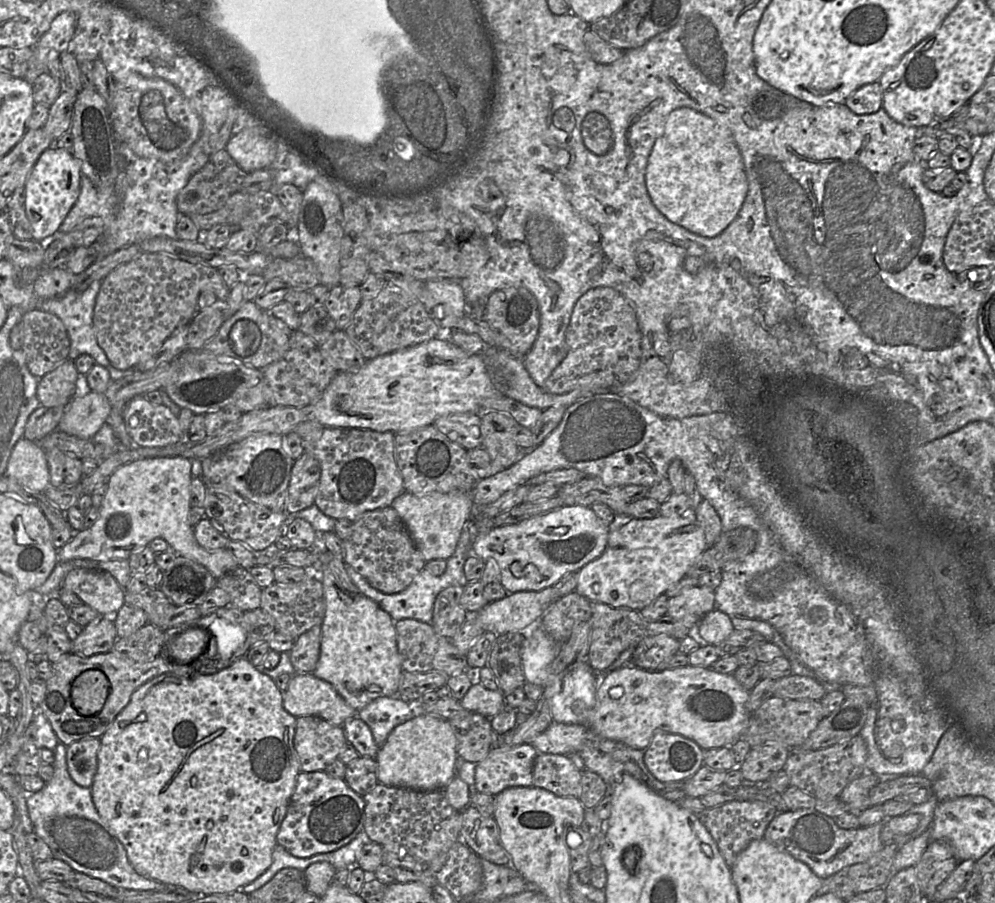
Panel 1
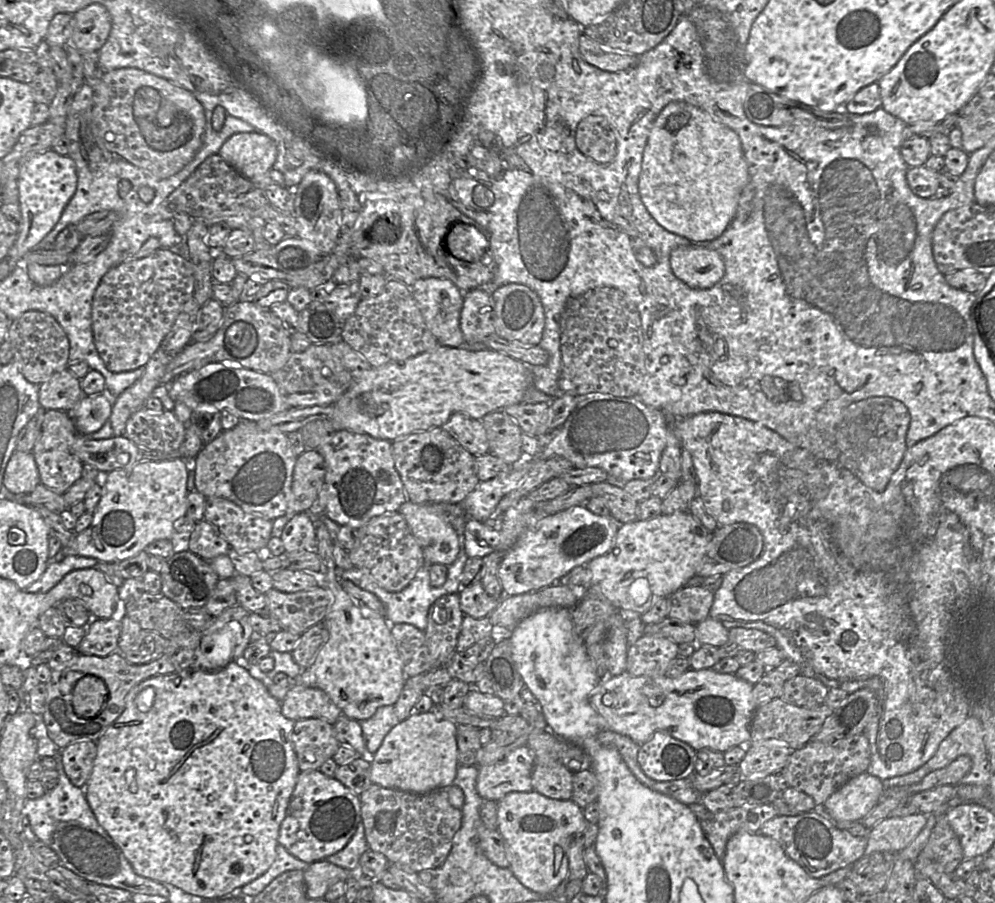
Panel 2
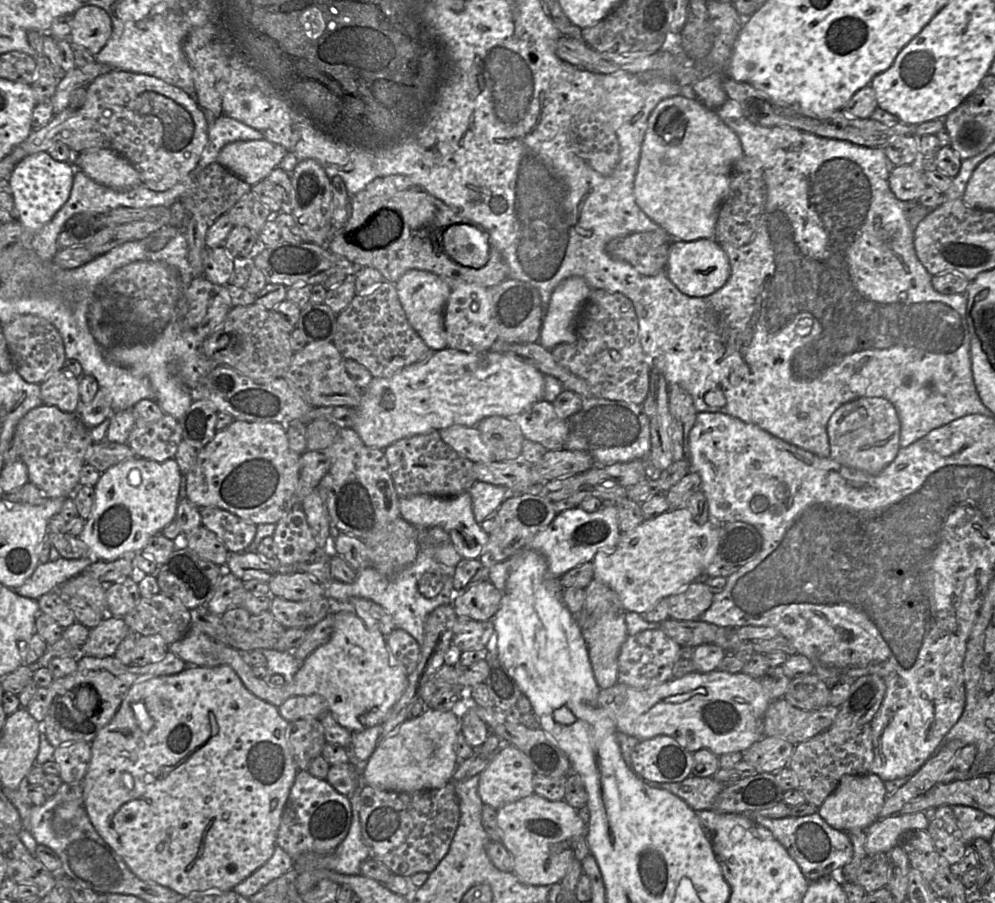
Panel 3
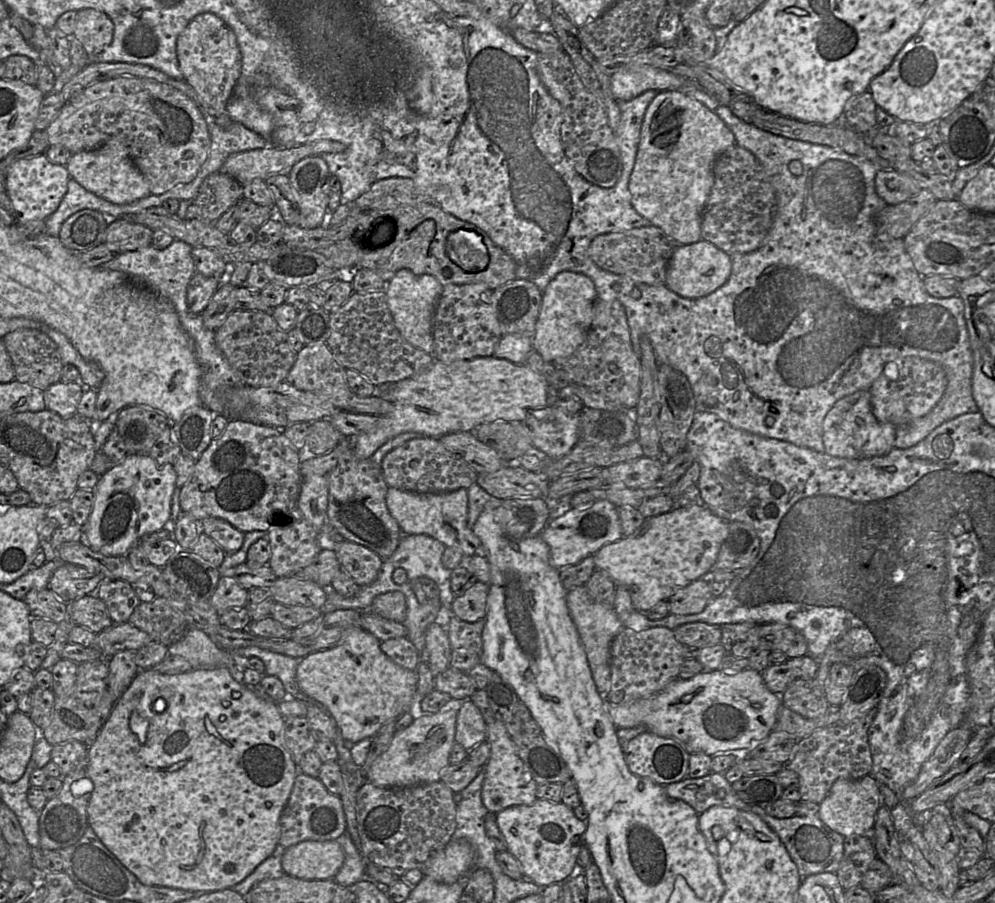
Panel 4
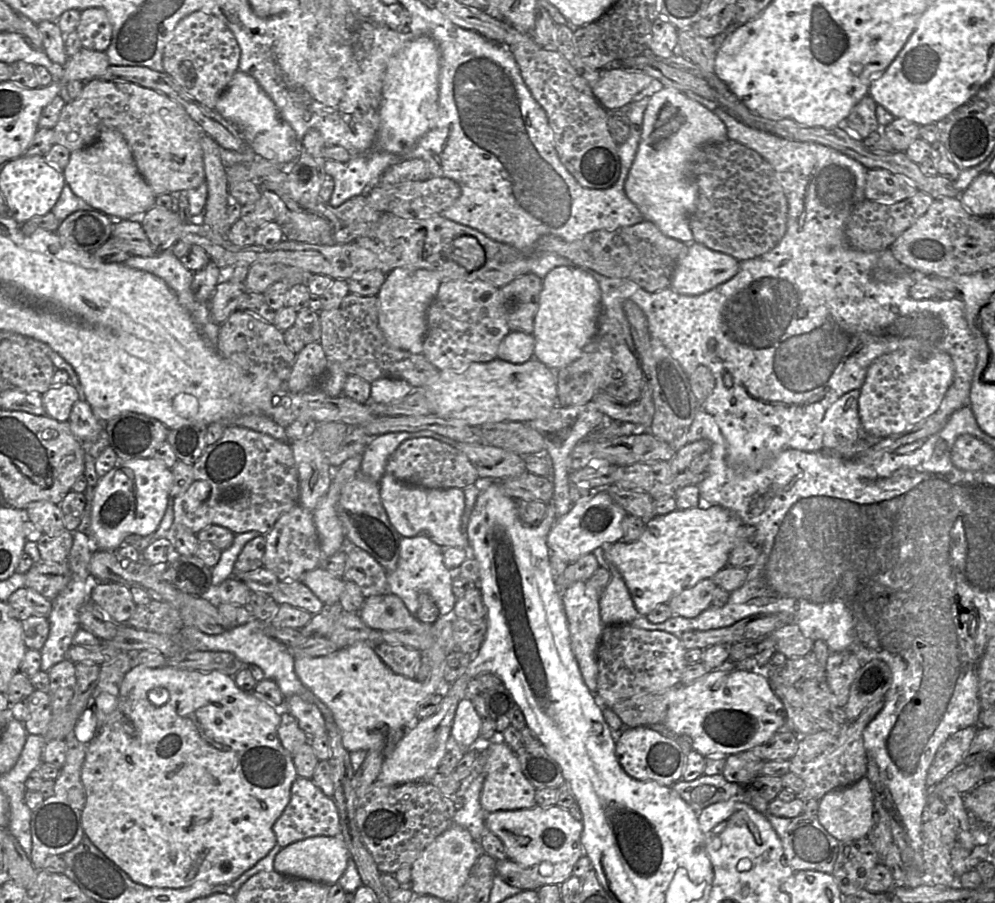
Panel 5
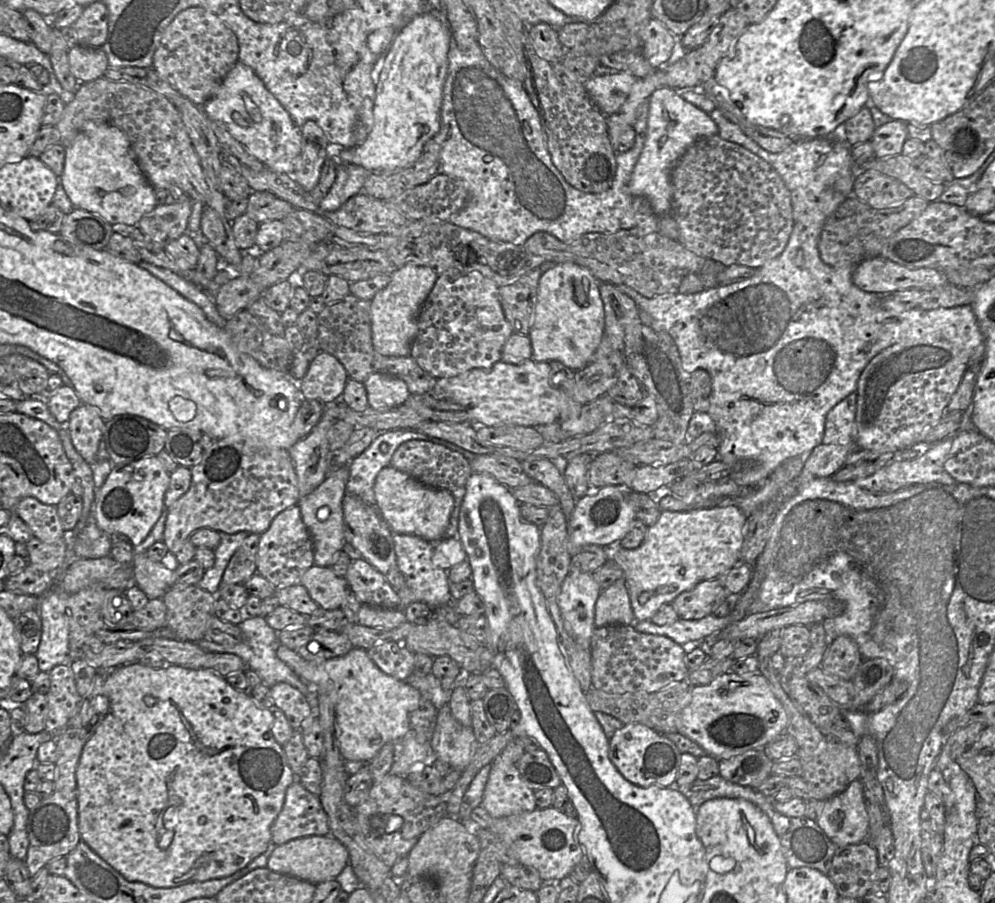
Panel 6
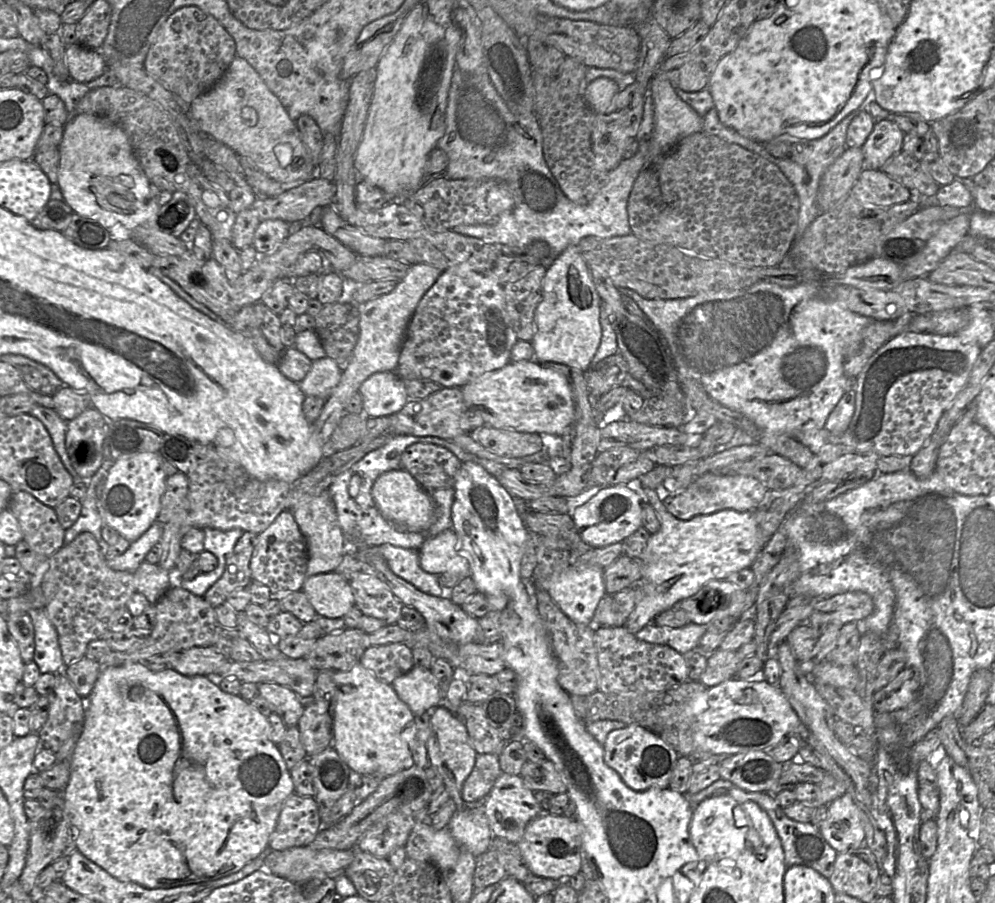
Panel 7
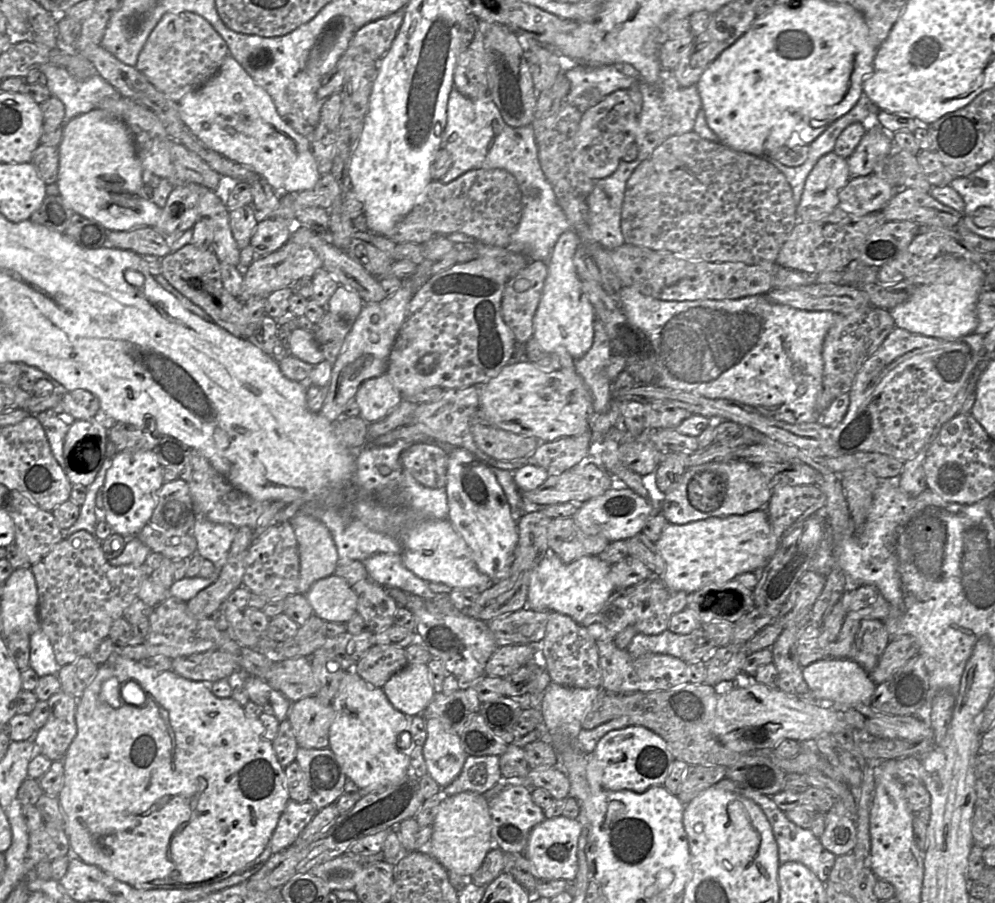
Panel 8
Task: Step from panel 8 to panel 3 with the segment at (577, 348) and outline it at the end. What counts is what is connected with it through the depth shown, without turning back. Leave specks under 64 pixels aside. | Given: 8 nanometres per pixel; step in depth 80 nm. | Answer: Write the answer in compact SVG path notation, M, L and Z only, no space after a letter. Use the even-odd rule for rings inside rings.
M578 276L569 277L553 291L544 311L538 342L552 350L561 343L573 343L578 319L592 288Z

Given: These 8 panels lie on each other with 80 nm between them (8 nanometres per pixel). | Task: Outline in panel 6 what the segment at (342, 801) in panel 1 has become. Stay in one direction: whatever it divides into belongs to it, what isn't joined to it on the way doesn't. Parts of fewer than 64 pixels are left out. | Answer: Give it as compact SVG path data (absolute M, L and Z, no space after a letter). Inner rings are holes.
M295 781L286 791L282 810L271 827L271 842L277 846L291 840L330 834L328 817L318 796Z

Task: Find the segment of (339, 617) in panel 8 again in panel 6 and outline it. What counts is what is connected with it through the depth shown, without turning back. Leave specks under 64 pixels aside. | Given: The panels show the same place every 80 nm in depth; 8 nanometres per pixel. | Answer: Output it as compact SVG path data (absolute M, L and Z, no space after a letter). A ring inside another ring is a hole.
M313 565L303 575L300 584L319 608L324 610L340 609L351 592L345 578L337 576L328 567Z

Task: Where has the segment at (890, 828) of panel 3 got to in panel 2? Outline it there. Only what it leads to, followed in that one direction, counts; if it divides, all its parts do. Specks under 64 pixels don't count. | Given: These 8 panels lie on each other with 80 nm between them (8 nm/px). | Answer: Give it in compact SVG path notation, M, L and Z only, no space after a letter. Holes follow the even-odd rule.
M918 812L907 816L890 816L870 828L865 855L877 851L899 853L927 824L928 817Z

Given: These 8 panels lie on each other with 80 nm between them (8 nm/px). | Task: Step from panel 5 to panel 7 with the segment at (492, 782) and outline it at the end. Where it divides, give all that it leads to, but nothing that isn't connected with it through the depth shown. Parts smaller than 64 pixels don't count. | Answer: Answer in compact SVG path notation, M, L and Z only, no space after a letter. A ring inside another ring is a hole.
M501 773L482 804L493 836L502 837L514 844L521 841L528 823L544 813L533 794L534 791L525 784L520 775Z

